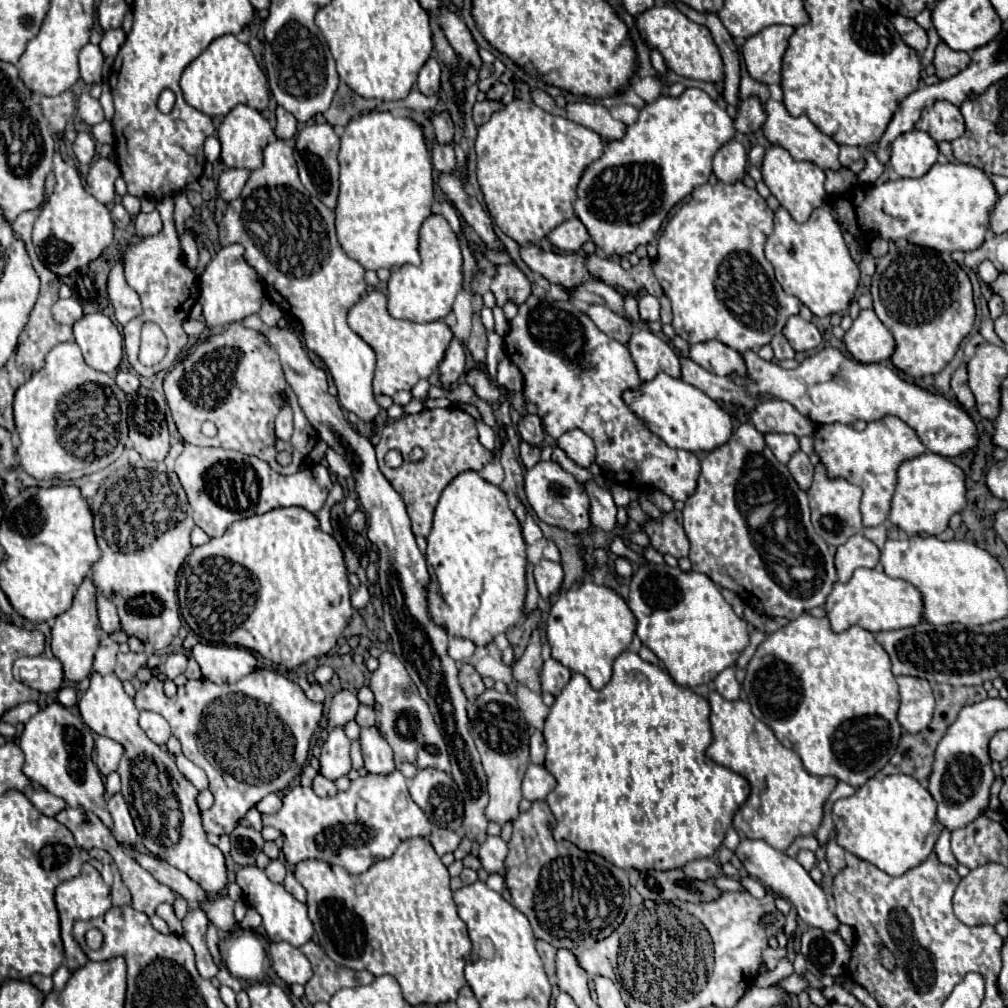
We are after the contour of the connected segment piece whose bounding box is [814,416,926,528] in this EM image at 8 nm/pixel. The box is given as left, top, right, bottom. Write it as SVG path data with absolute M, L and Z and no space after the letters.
M884 416L882 420L868 422L868 426L858 432L844 424L822 424L814 430L814 454L826 466L826 474L832 478L844 478L864 490L860 512L864 528L884 524L890 510L890 498L896 486L896 468L910 458L926 452L916 432L896 416Z

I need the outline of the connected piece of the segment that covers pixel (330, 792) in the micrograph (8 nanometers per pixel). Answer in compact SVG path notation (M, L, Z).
M318 774L318 776L314 778L314 782L312 782L312 790L314 790L318 796L322 796L322 798L326 798L326 796L334 796L334 794L338 792L336 786L334 786L334 782L328 780L328 778L324 778L322 774Z

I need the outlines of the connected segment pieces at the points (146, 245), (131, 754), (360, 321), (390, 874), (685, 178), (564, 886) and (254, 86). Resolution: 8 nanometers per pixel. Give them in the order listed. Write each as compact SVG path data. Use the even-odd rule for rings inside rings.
M164 198L162 202L156 204L162 220L164 220L164 228L160 234L156 236L148 236L148 238L142 238L138 240L136 244L130 244L126 250L124 250L124 270L126 270L126 282L138 292L140 296L140 302L142 306L146 308L142 312L142 322L154 322L162 328L162 332L168 336L168 354L164 356L164 360L152 368L146 368L142 366L140 362L136 360L130 360L132 368L136 372L140 372L142 376L152 376L160 370L166 370L174 364L176 356L184 350L184 346L188 344L188 336L186 332L182 330L182 320L188 316L192 304L198 300L198 276L202 274L204 266L208 264L208 260L211 260L209 251L199 246L200 254L200 266L192 272L188 270L184 258L182 258L182 248L180 248L180 240L178 240L178 234L176 234L176 228L174 228L174 220L172 220L172 214L174 214L174 202L172 198Z
M114 676L90 678L90 688L78 702L84 722L100 736L116 740L124 746L118 774L122 780L122 796L130 808L134 826L142 844L160 860L180 868L192 880L196 880L208 894L218 894L226 886L226 864L220 848L208 844L206 832L200 822L200 810L196 806L198 790L180 774L174 756L154 744L138 726L140 710L134 700L124 692L122 682Z
M368 292L348 310L348 326L376 352L374 394L392 396L398 390L412 390L420 378L428 378L444 358L452 340L450 328L442 322L418 324L412 320L396 320L386 312L386 294Z
M426 838L404 840L390 858L374 862L372 868L360 876L352 876L342 866L330 866L320 860L296 864L294 876L308 892L308 918L314 924L318 944L336 964L350 970L368 970L374 976L394 976L402 988L404 1000L412 1006L438 1006L456 1000L460 988L466 984L464 964L472 944L466 924L456 914L448 884L450 874Z
M688 88L676 98L666 94L652 104L640 108L638 120L626 126L624 138L608 140L604 144L604 156L592 162L578 182L574 212L578 220L586 226L590 240L596 244L596 248L600 248L606 256L626 256L634 252L640 244L650 244L656 238L672 206L690 196L696 186L708 182L716 150L732 140L734 134L736 130L728 112L720 108L700 88Z
M536 800L532 808L520 812L518 818L512 822L512 838L508 842L508 856L504 860L504 882L506 890L512 896L512 906L518 908L530 922L532 932L538 940L552 944L554 948L588 948L598 940L608 938L624 920L630 908L630 884L628 872L606 862L598 854L584 852L576 848L572 842L556 842L548 830L548 822L552 814L546 802Z
M234 34L216 38L194 62L190 62L182 74L180 88L184 100L208 116L226 116L236 104L246 104L260 112L268 106L268 80L256 64L248 44L238 42Z

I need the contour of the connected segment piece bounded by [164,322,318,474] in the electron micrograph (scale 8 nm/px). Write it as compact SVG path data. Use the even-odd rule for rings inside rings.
M236 322L236 324L228 326L226 332L212 334L204 342L194 344L192 352L182 360L182 368L184 368L184 374L182 374L178 386L176 386L176 380L172 380L172 378L164 380L164 394L166 394L168 406L170 406L172 418L176 422L178 434L184 442L190 442L190 444L196 444L196 446L214 446L214 448L226 448L226 450L238 450L238 452L244 452L244 454L254 454L260 460L268 462L280 474L296 474L300 470L302 460L316 446L318 436L316 436L316 430L308 424L302 408L298 406L296 394L292 392L292 388L288 388L288 382L284 380L284 372L280 368L280 360L278 360L274 348L270 346L270 342L260 332L248 330L240 322ZM280 390L284 390L288 394L290 406L294 410L294 434L288 442L278 440L276 434L274 434L274 418L280 410L280 396L278 396ZM204 420L210 420L210 422L216 424L216 428L218 428L216 438L206 438L200 432L200 426L202 426ZM280 450L286 450L286 452L292 454L290 466L280 466L276 462L276 454Z

